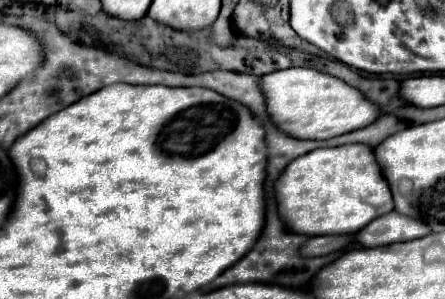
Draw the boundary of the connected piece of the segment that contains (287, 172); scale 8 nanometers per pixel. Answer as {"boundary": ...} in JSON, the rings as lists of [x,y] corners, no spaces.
{"boundary":[[[368,145],[316,149],[290,161],[274,183],[278,215],[298,235],[352,235],[394,209],[392,193]]]}

